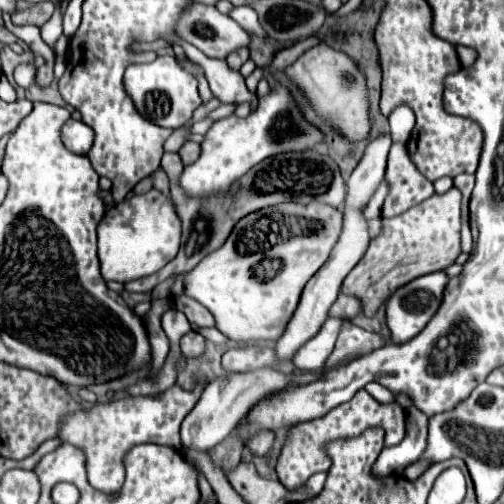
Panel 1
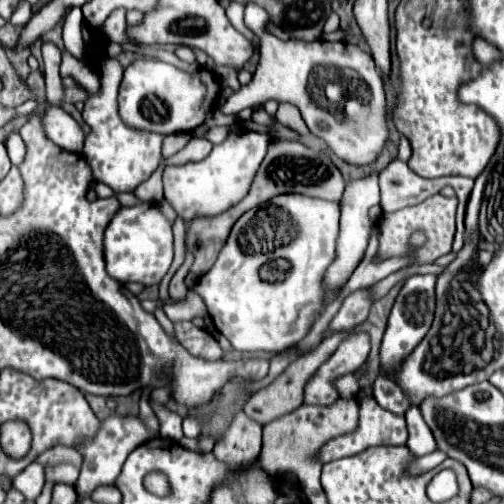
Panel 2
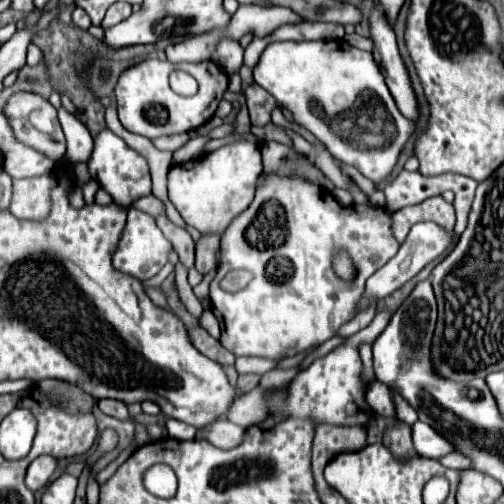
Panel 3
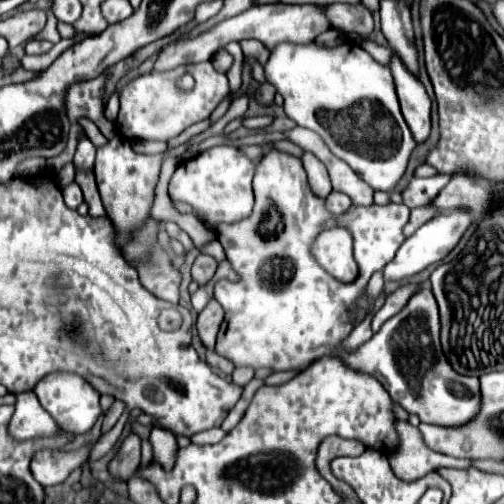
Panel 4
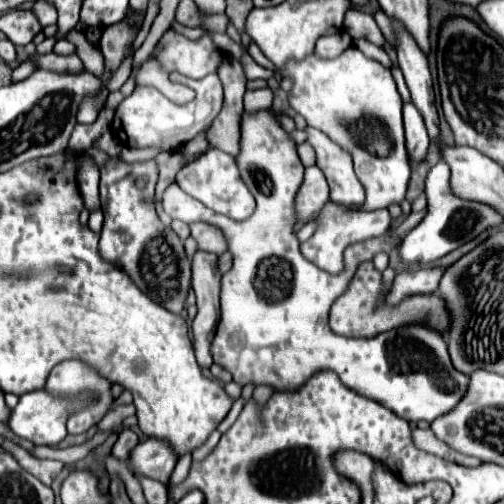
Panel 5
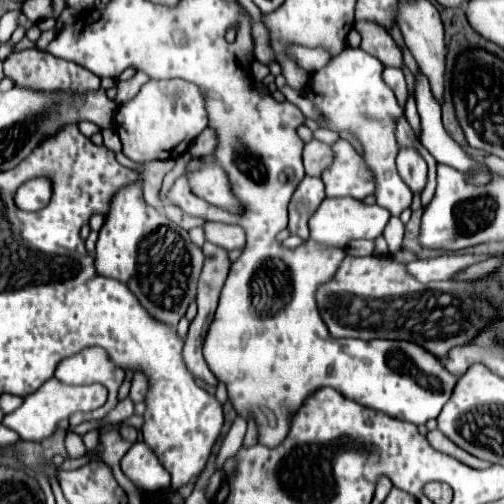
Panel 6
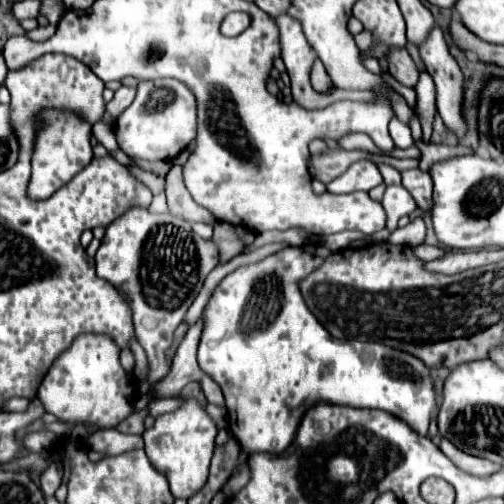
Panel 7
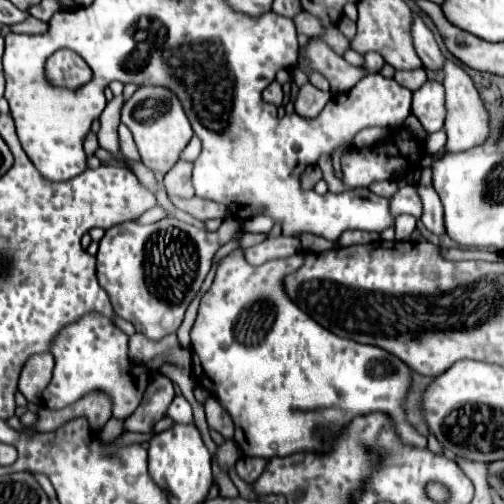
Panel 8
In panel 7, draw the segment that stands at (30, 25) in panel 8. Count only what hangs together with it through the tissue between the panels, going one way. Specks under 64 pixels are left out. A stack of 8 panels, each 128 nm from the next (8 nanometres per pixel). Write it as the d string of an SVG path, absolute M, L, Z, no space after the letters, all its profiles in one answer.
M48 24L46 28L38 26L36 30L32 30L32 32L26 32L26 36L28 36L30 40L34 40L34 42L44 42L44 40L48 40L48 38L50 38L54 32L56 32L56 26Z

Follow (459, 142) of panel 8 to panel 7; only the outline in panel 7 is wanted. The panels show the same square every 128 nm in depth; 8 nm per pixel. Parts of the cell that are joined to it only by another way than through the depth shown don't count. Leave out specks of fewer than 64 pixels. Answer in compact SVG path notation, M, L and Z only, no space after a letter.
M434 24L434 28L428 34L428 38L418 46L418 52L420 52L420 58L422 58L424 66L426 66L426 72L432 76L432 80L436 84L436 108L438 108L438 114L442 116L444 124L450 130L454 130L454 134L460 138L466 132L466 126L464 126L464 120L462 120L462 114L460 114L462 82L464 82L464 78L462 78L462 72L460 72L456 60L448 52L448 44L446 44L444 34L442 34L438 24Z

